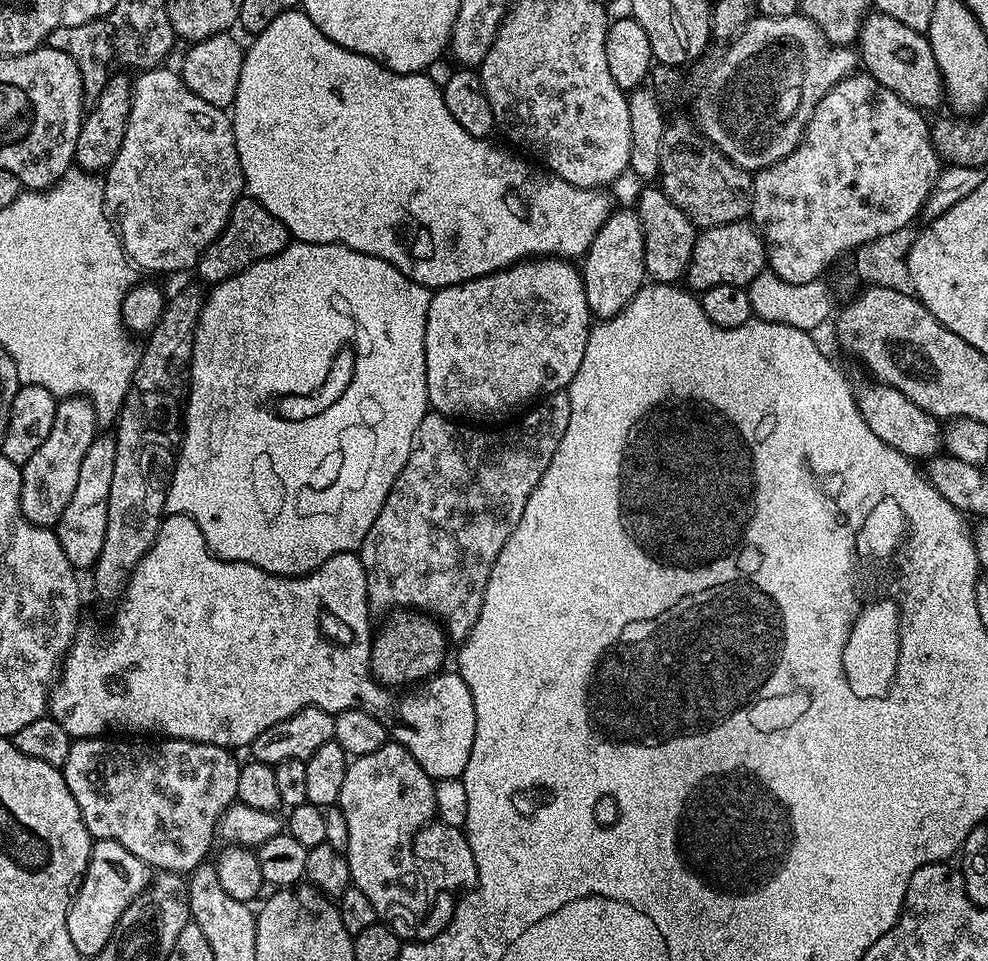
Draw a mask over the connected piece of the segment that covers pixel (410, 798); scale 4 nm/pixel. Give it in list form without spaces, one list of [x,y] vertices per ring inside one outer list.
[[[389,742],[381,746],[378,750],[374,750],[374,754],[357,756],[349,763],[348,769],[346,770],[346,778],[342,781],[342,794],[340,795],[338,805],[342,814],[346,816],[347,829],[349,831],[349,844],[346,855],[348,858],[348,865],[350,866],[350,874],[352,875],[352,884],[358,890],[362,890],[362,894],[366,894],[366,898],[370,898],[370,902],[374,906],[377,917],[379,917],[383,923],[391,927],[394,934],[401,938],[415,937],[412,936],[416,932],[415,924],[424,916],[424,907],[428,904],[428,896],[426,893],[420,892],[422,877],[416,867],[412,843],[421,828],[433,823],[434,817],[436,816],[436,786],[432,777],[426,774],[426,770],[422,770],[422,766],[418,766],[416,759],[413,758],[401,744]]]

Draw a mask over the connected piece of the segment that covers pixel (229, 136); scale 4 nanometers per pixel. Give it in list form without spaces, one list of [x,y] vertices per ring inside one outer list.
[[[157,66],[139,73],[140,77],[135,77],[132,86],[132,101],[130,102],[130,118],[126,122],[126,134],[122,138],[122,150],[118,150],[118,158],[108,167],[106,175],[103,177],[104,186],[104,206],[108,209],[114,227],[119,235],[121,244],[124,245],[124,254],[133,265],[145,268],[148,272],[184,272],[195,269],[196,261],[202,253],[209,248],[218,238],[218,234],[226,226],[230,218],[230,210],[234,202],[239,200],[245,191],[244,175],[242,166],[238,158],[236,149],[236,139],[232,129],[231,115],[225,109],[218,106],[210,106],[210,102],[202,102],[198,94],[194,94],[184,85],[179,71],[168,69],[168,66]]]

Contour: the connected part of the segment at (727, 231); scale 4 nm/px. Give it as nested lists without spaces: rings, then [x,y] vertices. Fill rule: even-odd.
[[[739,220],[733,224],[705,228],[694,242],[686,284],[692,290],[703,290],[719,284],[747,286],[754,278],[758,278],[760,272],[765,271],[767,263],[768,252],[764,248],[764,239],[751,223]]]

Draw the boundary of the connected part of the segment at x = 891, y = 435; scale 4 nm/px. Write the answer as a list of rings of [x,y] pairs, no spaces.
[[[868,382],[864,389],[856,392],[856,404],[860,407],[862,418],[866,418],[866,426],[870,426],[870,430],[874,430],[874,434],[878,434],[878,438],[882,438],[886,446],[894,446],[894,450],[898,450],[909,460],[927,462],[932,457],[941,455],[944,447],[941,421],[922,410],[922,406],[914,406],[914,402],[906,398],[906,394],[885,384]]]

